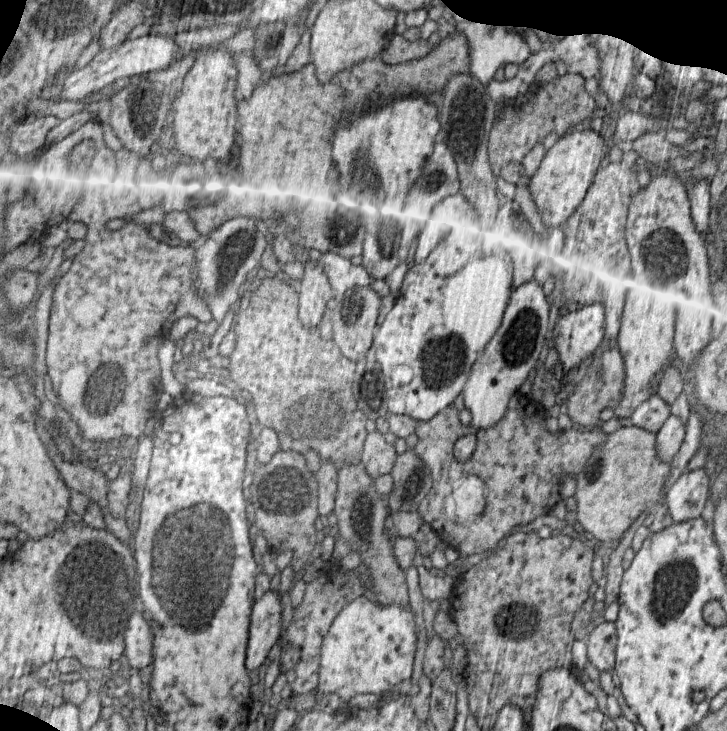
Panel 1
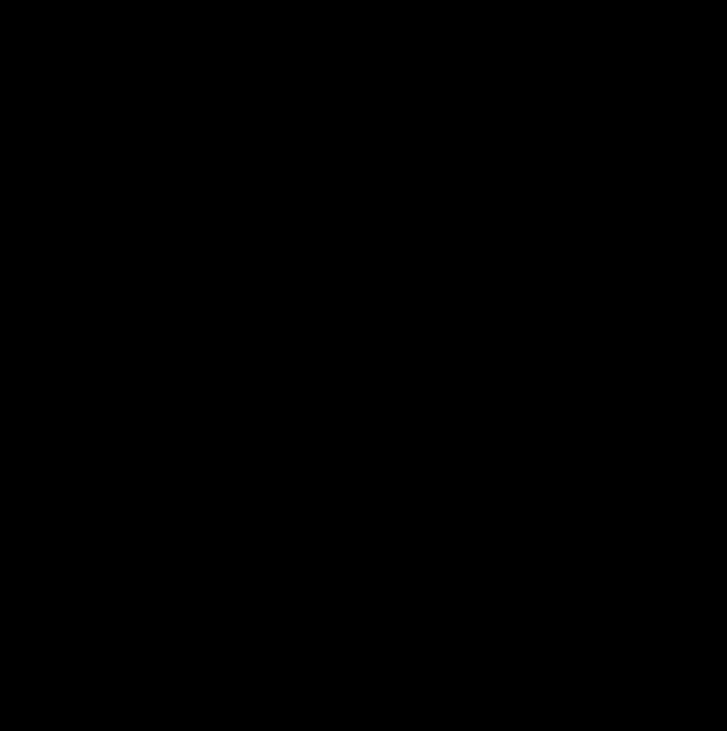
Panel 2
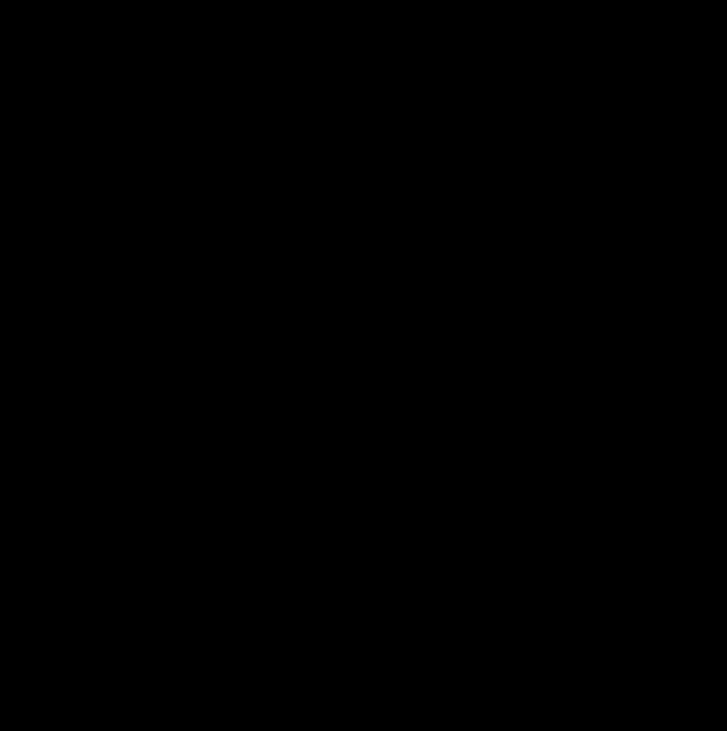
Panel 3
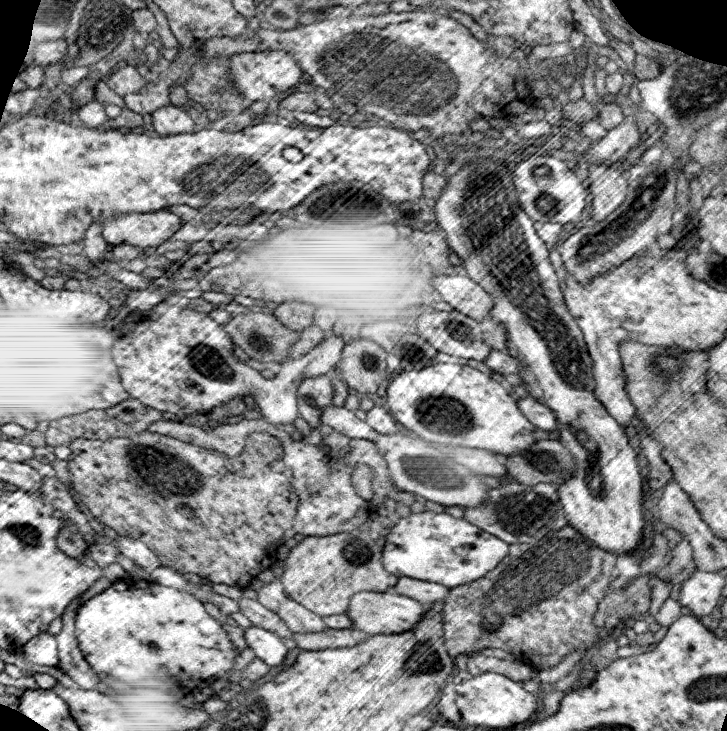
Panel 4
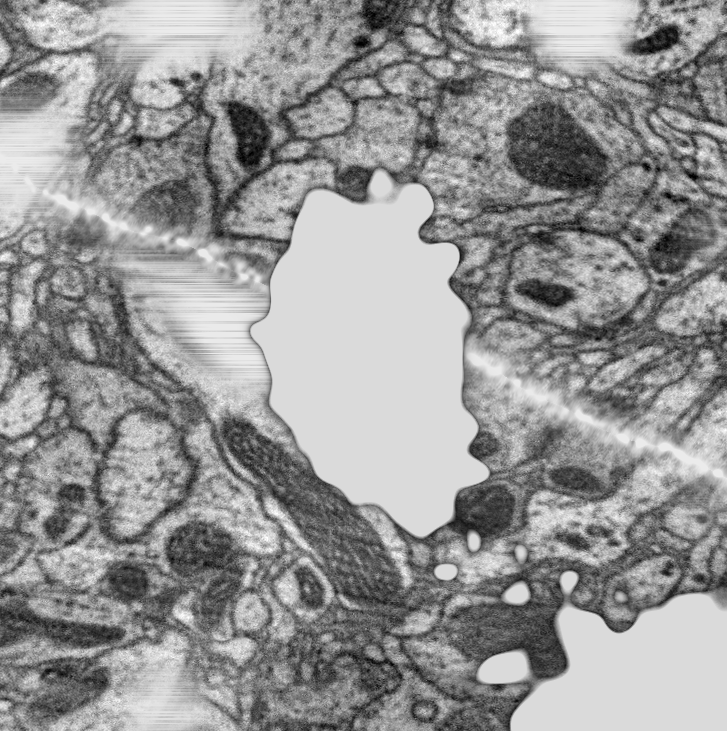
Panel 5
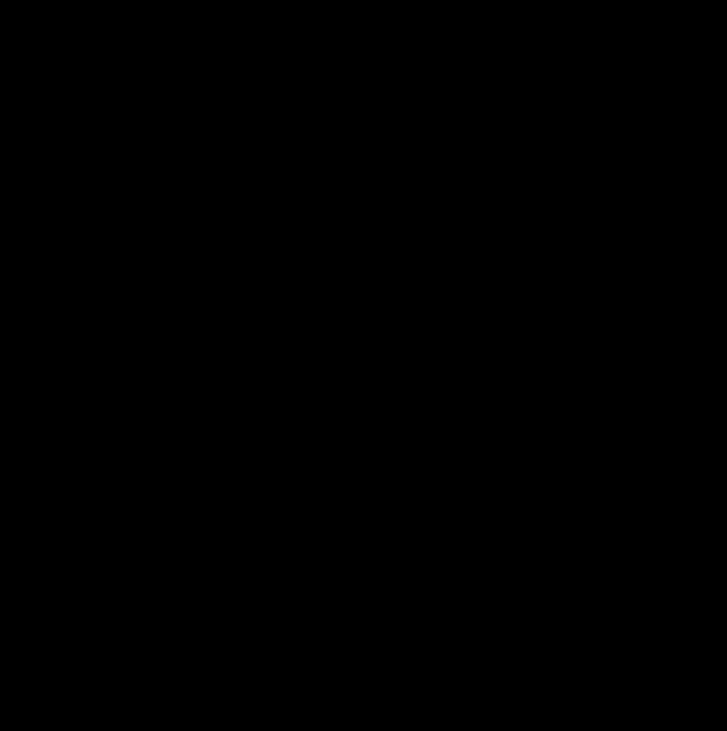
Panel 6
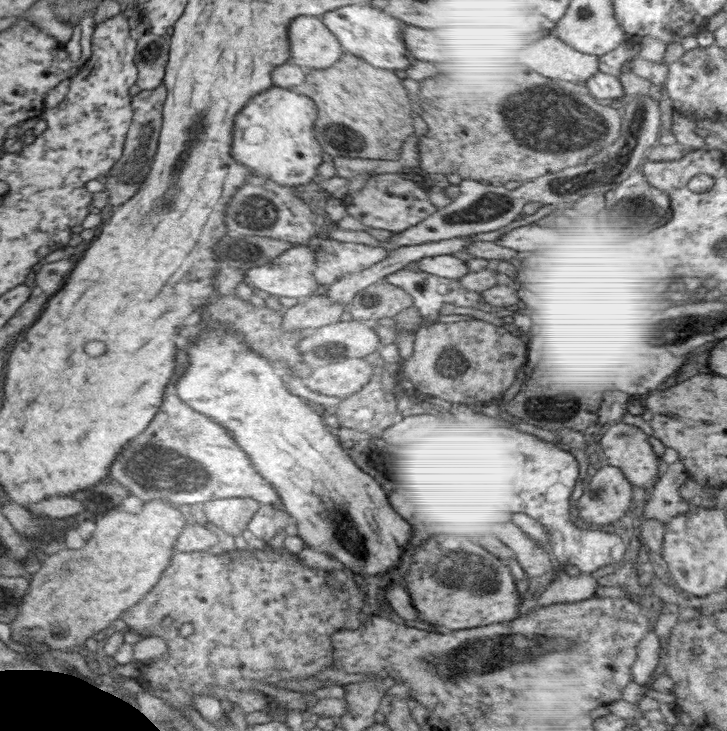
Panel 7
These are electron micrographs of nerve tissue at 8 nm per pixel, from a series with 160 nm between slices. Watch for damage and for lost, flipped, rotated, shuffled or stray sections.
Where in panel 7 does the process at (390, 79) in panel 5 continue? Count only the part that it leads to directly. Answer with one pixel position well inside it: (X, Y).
(422, 44)

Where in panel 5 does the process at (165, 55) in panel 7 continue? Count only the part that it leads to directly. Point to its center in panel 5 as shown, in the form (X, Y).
(152, 124)

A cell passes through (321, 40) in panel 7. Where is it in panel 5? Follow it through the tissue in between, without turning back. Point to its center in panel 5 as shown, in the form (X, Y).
(328, 113)

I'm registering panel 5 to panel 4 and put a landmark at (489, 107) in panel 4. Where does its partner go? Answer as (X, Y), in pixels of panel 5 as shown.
(389, 634)

